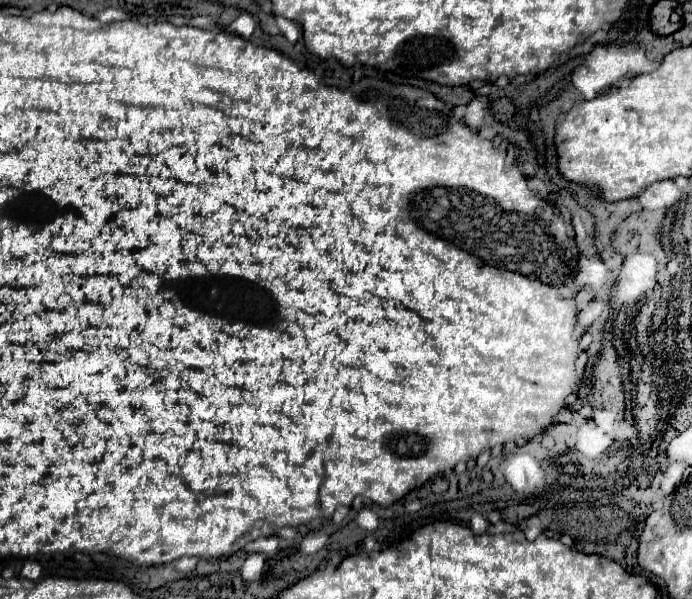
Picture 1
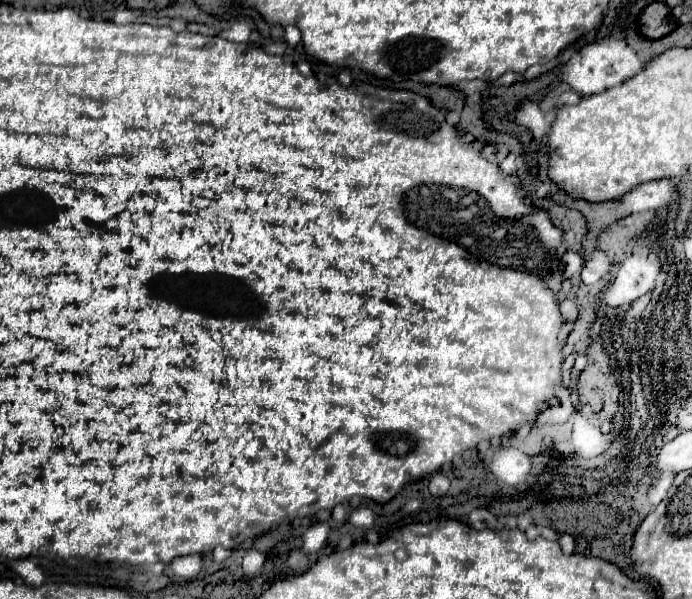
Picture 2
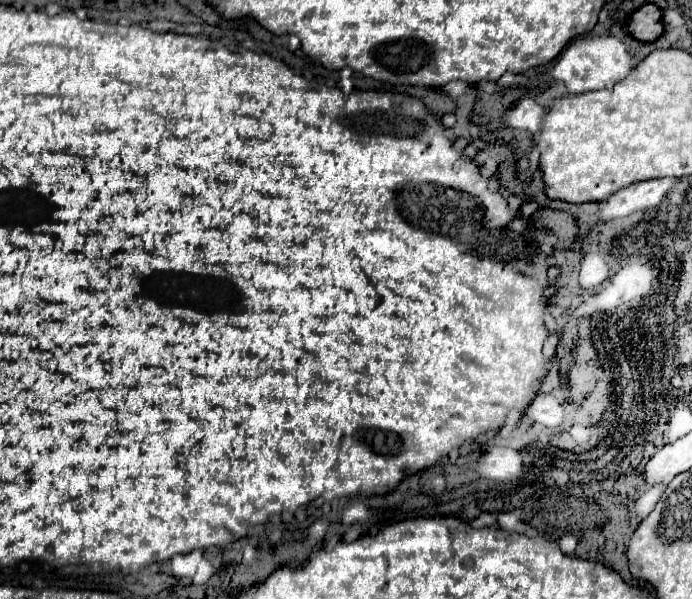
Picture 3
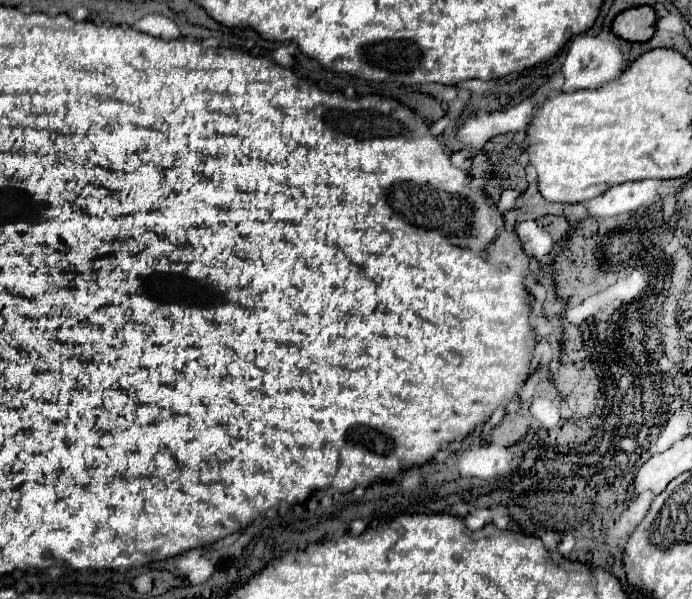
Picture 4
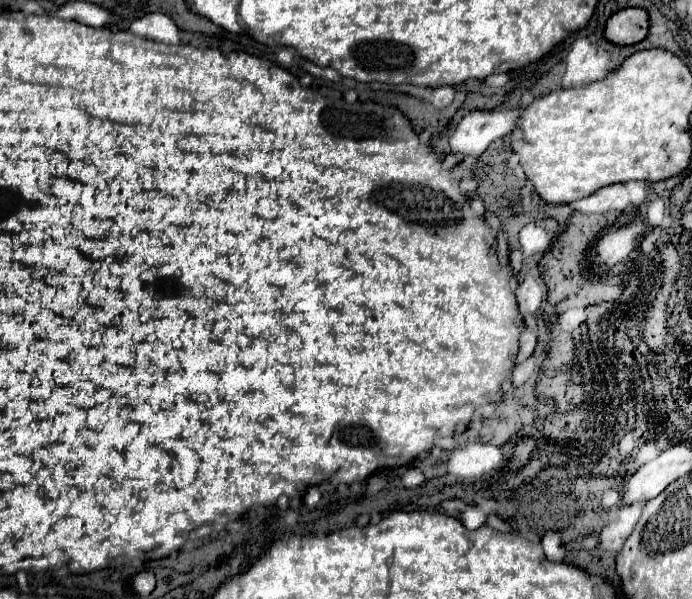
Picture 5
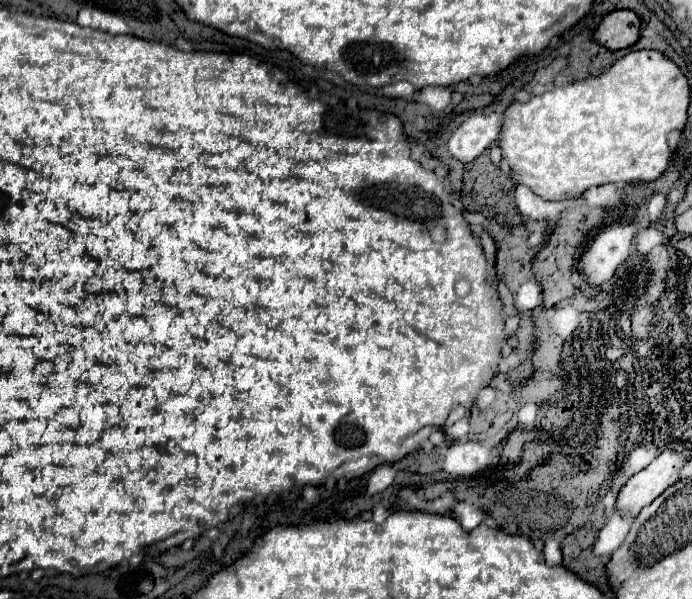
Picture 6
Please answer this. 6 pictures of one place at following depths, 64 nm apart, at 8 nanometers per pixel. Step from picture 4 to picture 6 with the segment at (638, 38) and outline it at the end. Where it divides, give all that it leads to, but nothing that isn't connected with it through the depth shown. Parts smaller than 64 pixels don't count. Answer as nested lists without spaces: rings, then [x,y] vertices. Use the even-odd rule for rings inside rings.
[[[614,10],[606,14],[596,32],[594,42],[604,44],[608,50],[620,50],[632,46],[640,36],[640,20],[632,10]]]

